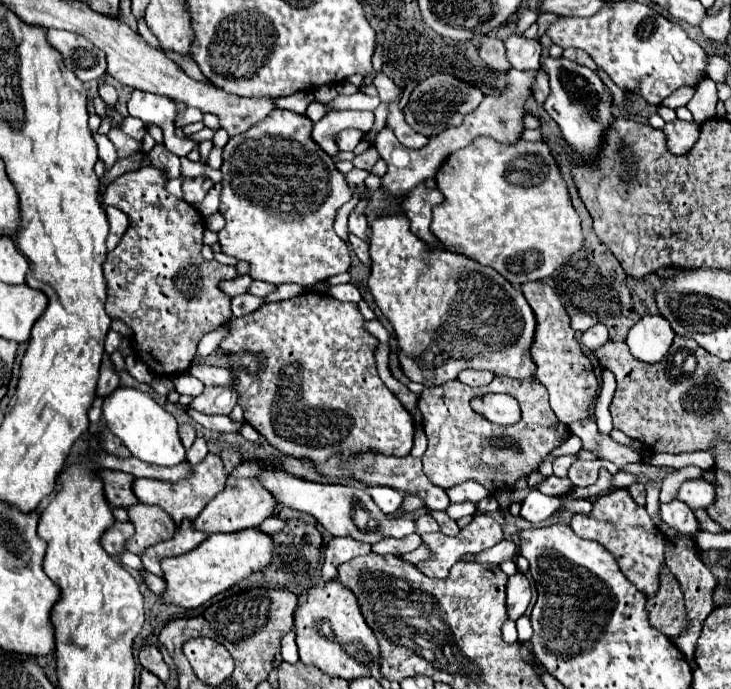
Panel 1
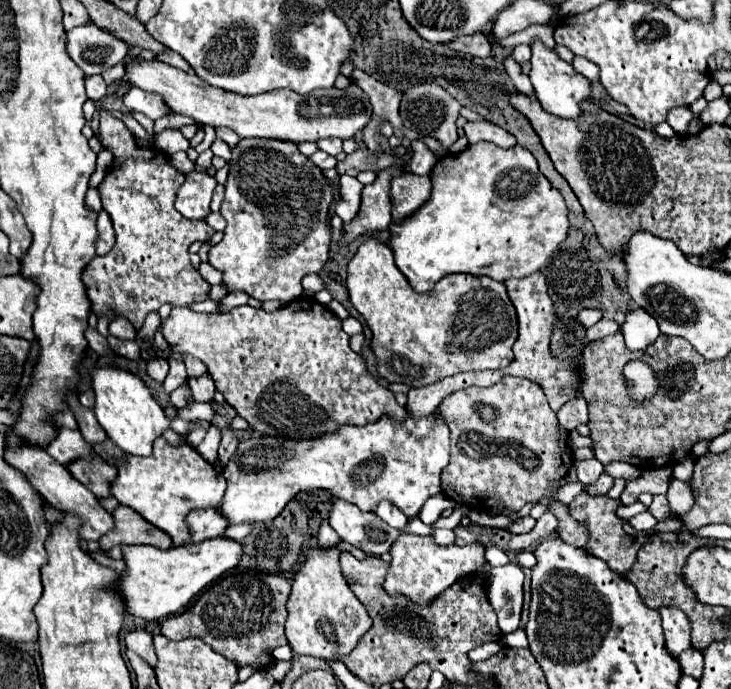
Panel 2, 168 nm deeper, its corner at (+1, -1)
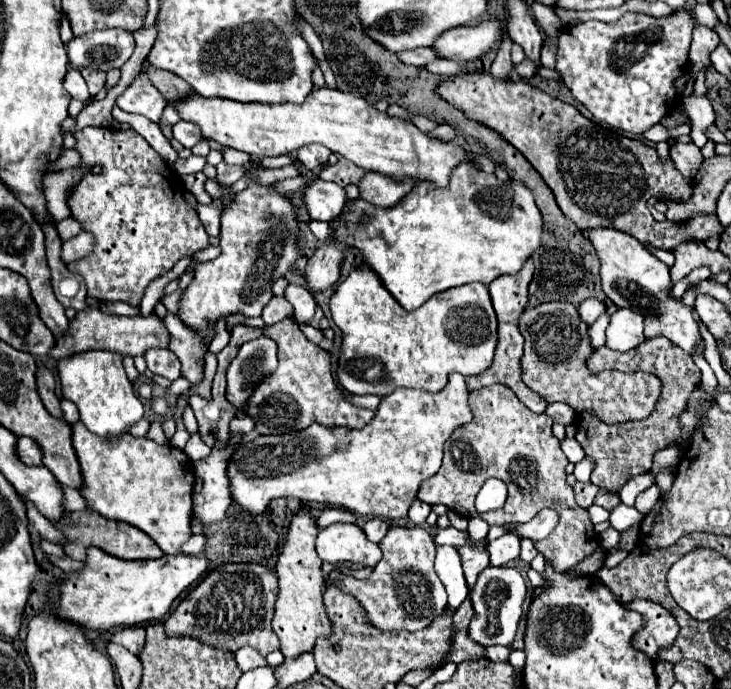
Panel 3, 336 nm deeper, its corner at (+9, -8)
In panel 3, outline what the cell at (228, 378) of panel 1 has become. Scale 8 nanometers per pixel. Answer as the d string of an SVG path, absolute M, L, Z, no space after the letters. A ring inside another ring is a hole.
M147 349L143 357L147 361L147 369L153 375L161 375L171 381L181 377L181 363L169 349L151 349L151 351Z

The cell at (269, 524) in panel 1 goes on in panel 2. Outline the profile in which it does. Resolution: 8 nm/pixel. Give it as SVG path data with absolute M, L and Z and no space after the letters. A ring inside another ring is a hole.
M239 524L239 526L229 526L227 530L225 530L225 534L223 536L227 536L227 538L235 538L235 540L243 540L243 538L247 538L251 534L251 526L249 524Z

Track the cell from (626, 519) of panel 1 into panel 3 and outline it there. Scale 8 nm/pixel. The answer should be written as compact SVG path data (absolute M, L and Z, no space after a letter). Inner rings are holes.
M575 483L573 485L573 491L575 491L575 499L577 499L577 503L581 505L581 507L589 507L589 505L593 505L593 499L595 499L595 495L599 493L599 489L593 485L593 483Z

